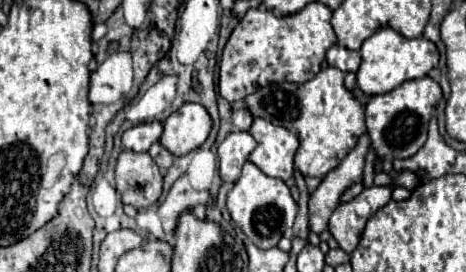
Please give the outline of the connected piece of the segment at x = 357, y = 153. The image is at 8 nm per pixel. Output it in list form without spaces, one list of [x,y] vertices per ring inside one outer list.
[[[361,135],[361,139],[357,141],[357,145],[351,149],[351,153],[347,155],[347,159],[343,159],[343,163],[339,167],[335,167],[335,171],[329,171],[319,187],[311,193],[309,197],[309,229],[313,233],[323,233],[327,229],[327,221],[333,213],[333,209],[341,203],[341,195],[345,193],[347,187],[351,187],[353,183],[361,183],[363,181],[363,163],[365,163],[365,155],[371,149],[371,139],[369,135]]]

